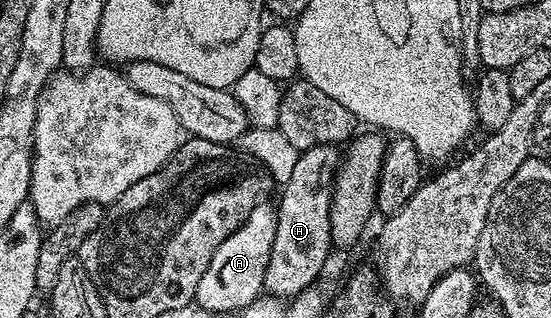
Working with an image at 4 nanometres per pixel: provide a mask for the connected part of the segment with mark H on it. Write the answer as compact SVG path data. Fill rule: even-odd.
M318 146L302 151L287 174L287 183L275 206L277 230L273 232L273 250L269 252L269 268L265 268L264 291L272 298L290 300L312 289L333 251L331 240L331 189L341 154L334 146Z

